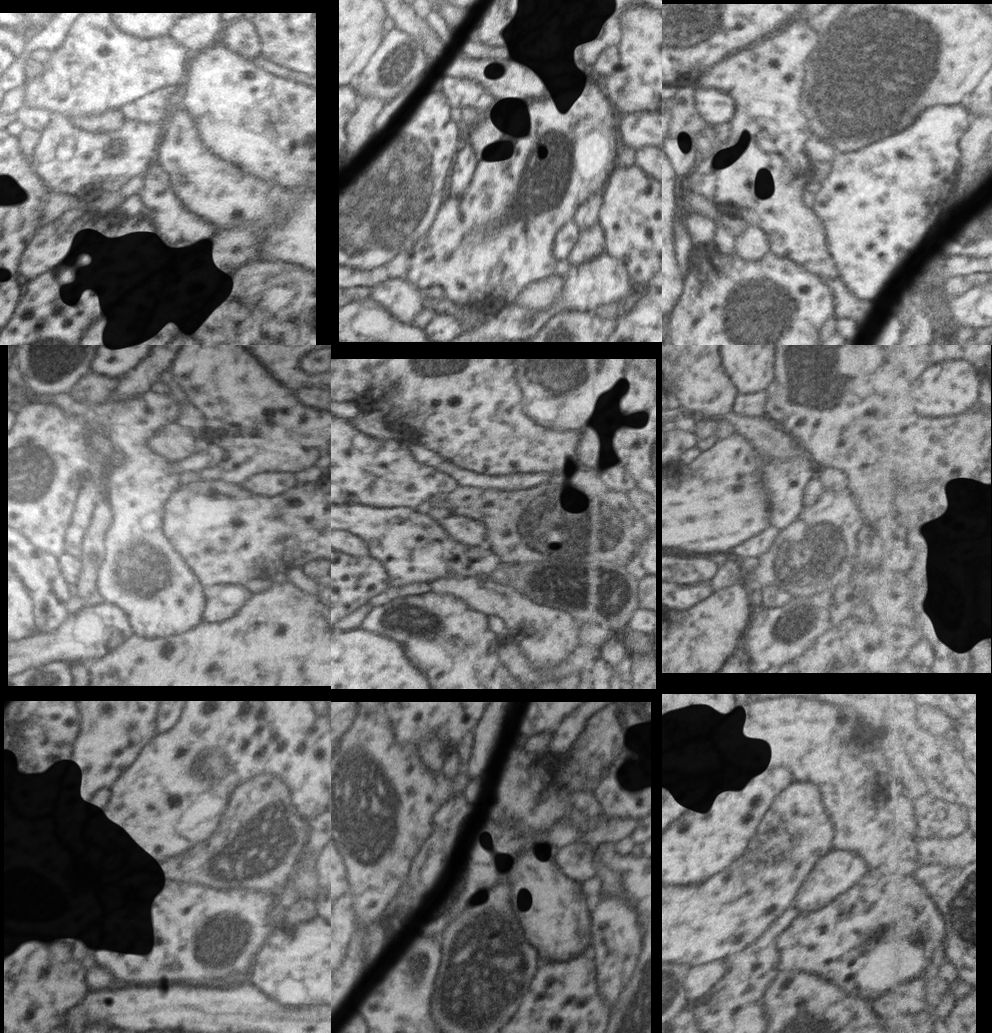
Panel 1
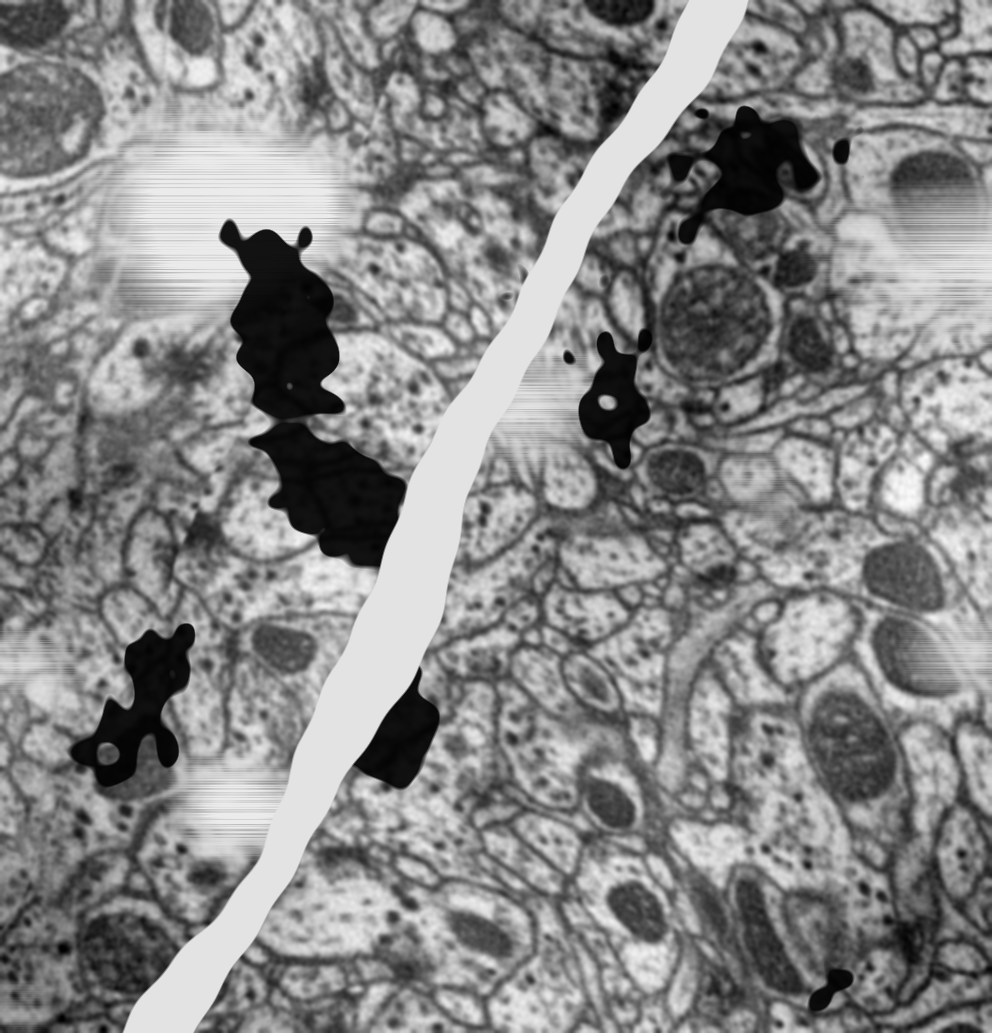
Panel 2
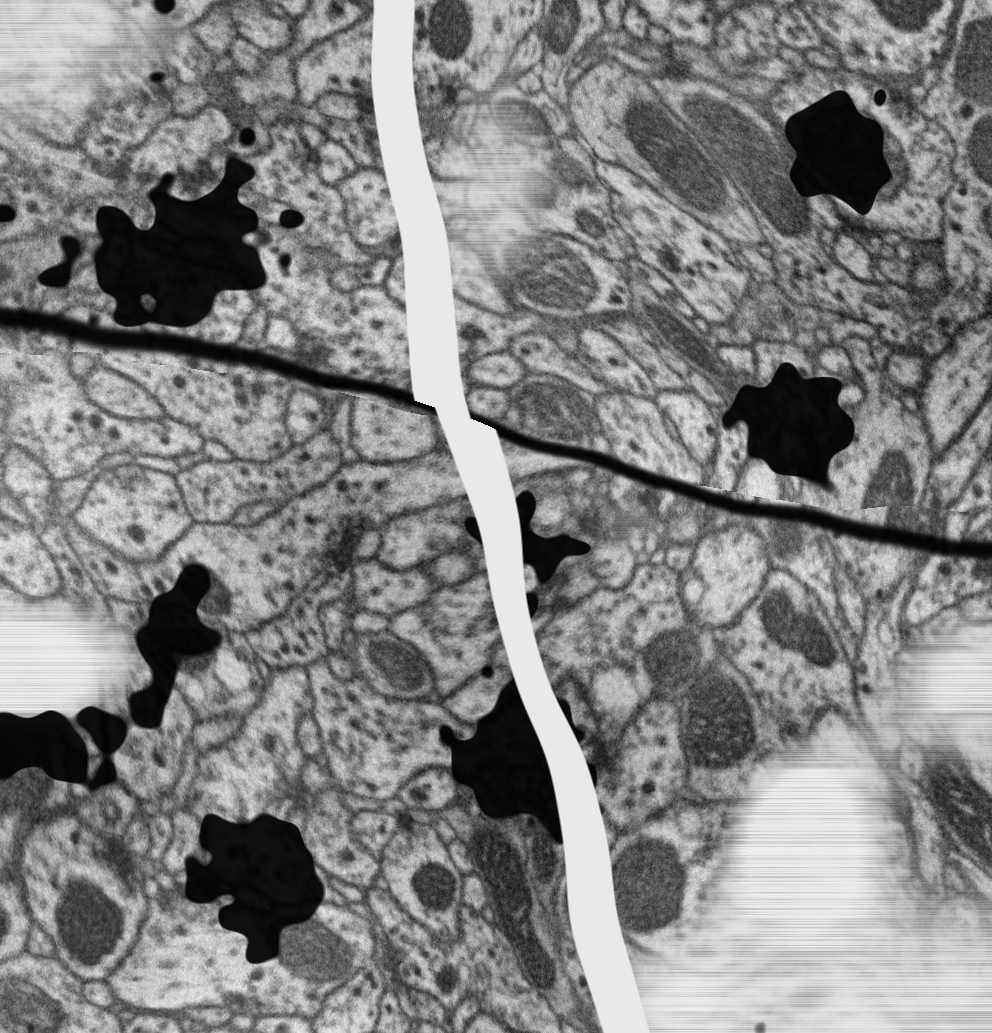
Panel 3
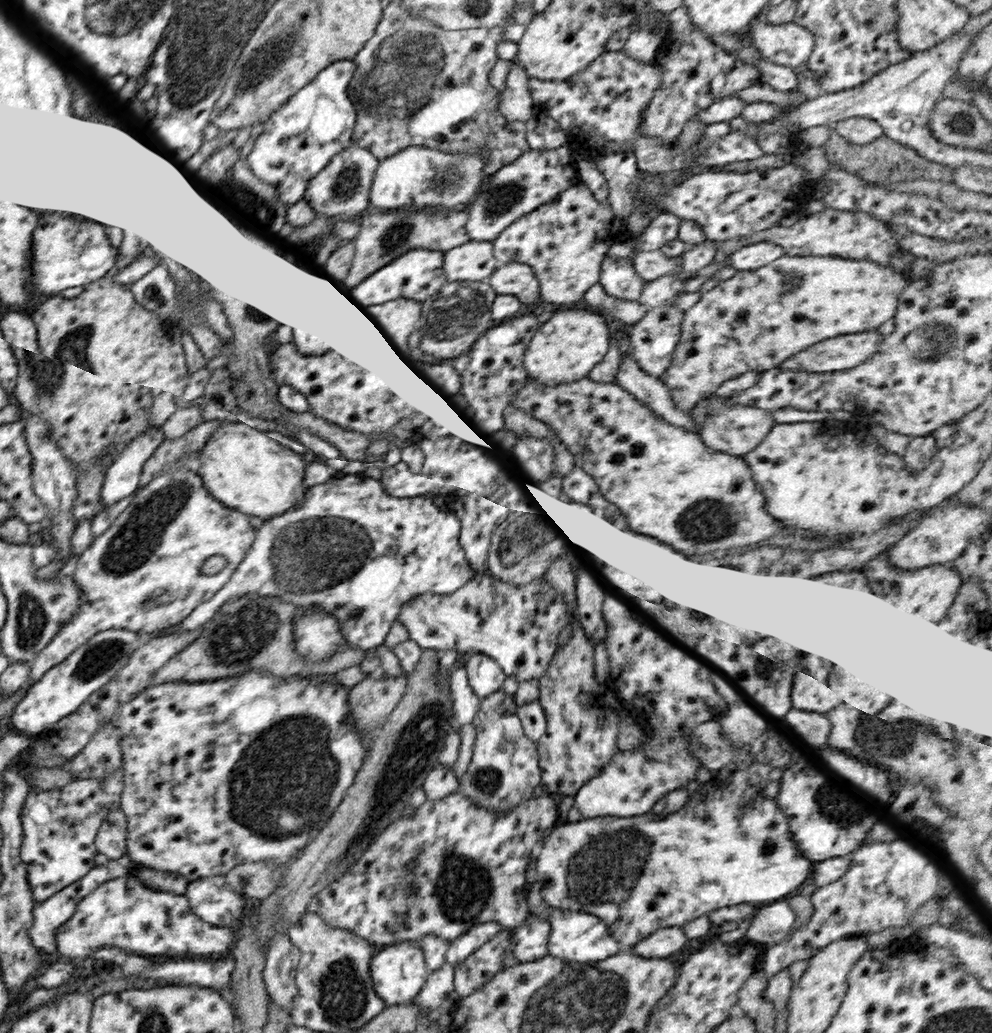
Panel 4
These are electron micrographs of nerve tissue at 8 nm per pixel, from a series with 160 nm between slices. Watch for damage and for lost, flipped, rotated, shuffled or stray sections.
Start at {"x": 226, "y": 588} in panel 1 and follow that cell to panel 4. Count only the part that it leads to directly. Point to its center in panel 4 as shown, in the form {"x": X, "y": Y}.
{"x": 667, "y": 941}

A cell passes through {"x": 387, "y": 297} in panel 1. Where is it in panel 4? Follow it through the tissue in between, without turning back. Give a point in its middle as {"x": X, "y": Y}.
{"x": 517, "y": 280}

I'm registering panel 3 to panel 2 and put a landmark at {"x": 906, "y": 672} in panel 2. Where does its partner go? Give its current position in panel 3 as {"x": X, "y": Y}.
{"x": 776, "y": 633}

